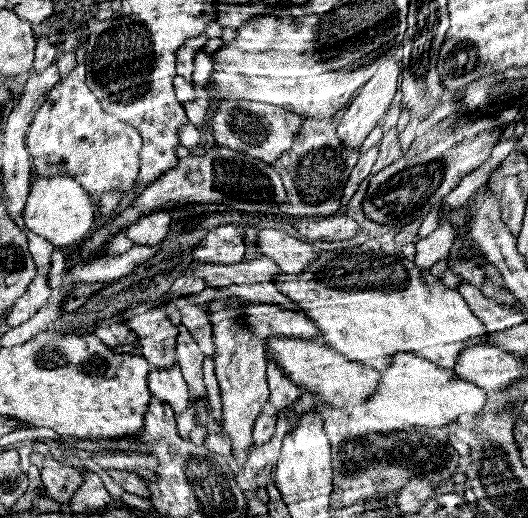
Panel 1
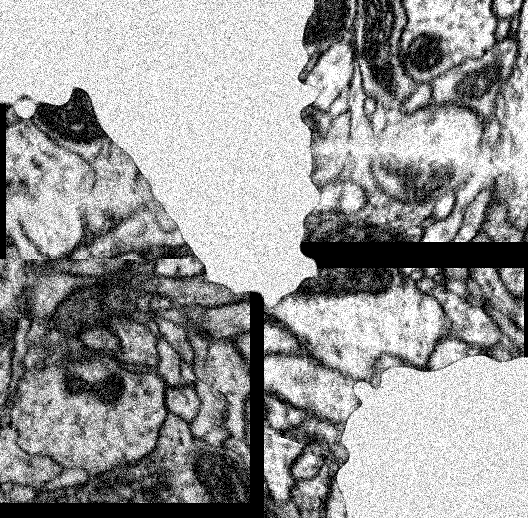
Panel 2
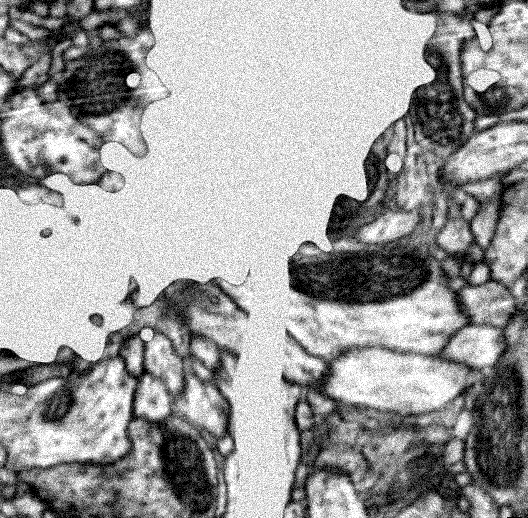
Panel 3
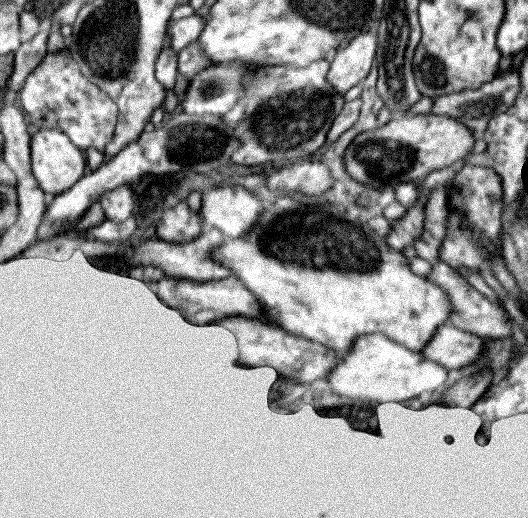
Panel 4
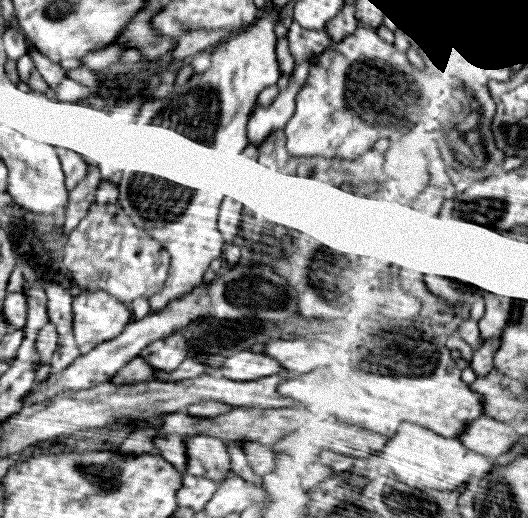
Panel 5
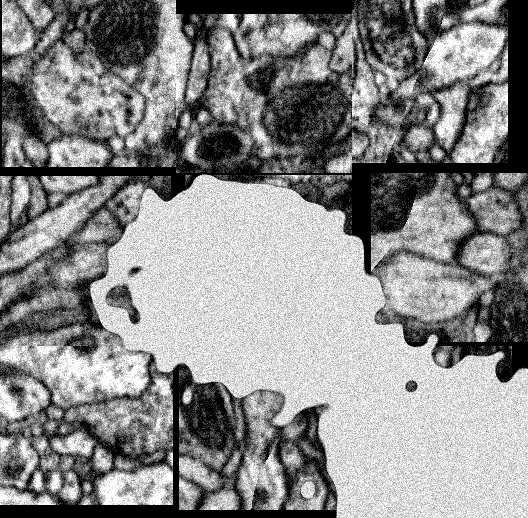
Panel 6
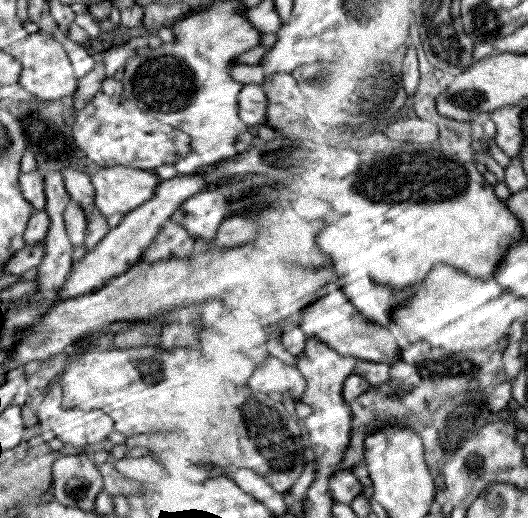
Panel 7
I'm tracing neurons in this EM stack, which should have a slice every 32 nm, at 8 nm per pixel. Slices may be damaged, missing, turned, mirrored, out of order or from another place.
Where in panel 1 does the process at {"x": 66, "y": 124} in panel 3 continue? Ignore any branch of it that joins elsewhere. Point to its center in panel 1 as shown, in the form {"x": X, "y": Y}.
{"x": 69, "y": 130}

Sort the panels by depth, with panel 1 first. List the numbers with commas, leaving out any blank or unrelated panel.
1, 2, 4, 5, 7, 6, 3

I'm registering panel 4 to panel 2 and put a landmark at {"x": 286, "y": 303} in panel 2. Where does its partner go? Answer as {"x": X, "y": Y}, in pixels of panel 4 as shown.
{"x": 259, "y": 267}

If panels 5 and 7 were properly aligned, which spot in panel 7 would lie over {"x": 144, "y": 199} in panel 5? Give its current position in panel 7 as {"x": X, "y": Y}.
{"x": 146, "y": 94}

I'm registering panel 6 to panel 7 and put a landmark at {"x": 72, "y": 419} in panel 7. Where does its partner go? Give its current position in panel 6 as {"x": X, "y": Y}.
{"x": 5, "y": 392}

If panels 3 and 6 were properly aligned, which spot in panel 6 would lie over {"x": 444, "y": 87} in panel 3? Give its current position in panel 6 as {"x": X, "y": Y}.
{"x": 396, "y": 13}

